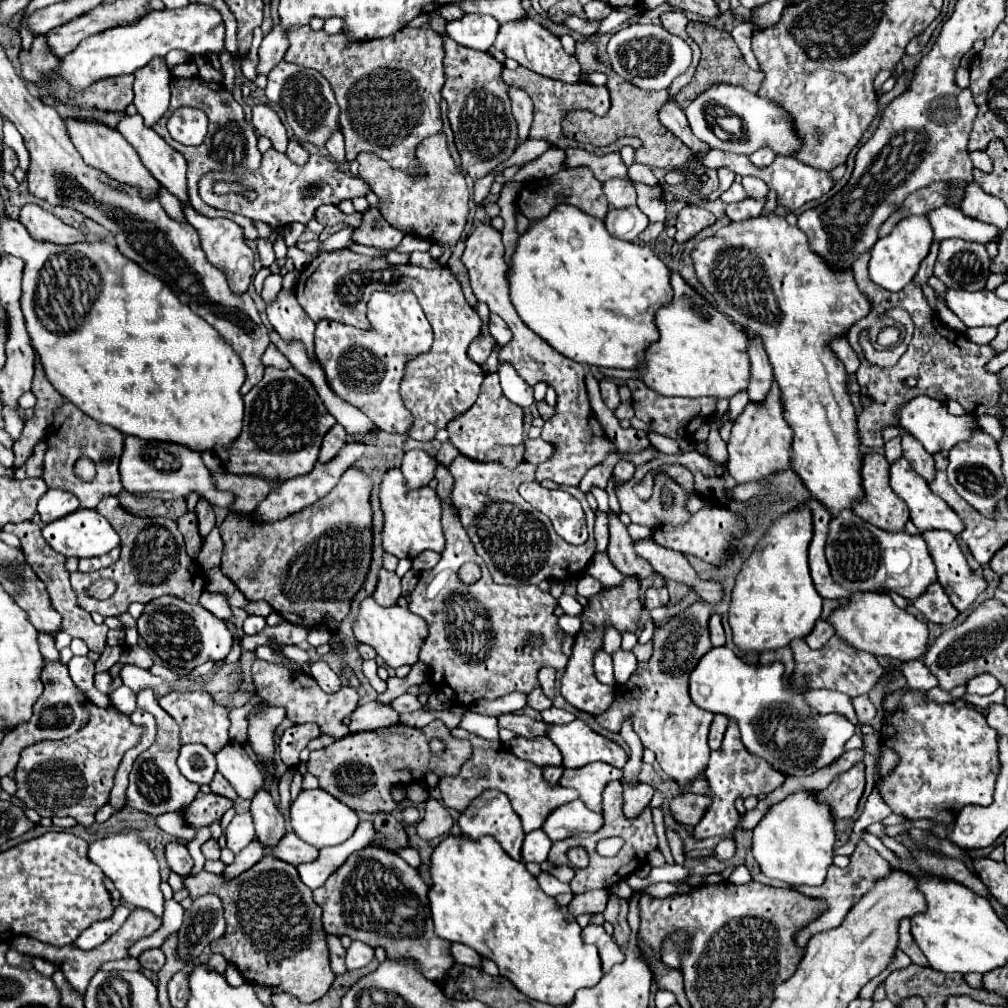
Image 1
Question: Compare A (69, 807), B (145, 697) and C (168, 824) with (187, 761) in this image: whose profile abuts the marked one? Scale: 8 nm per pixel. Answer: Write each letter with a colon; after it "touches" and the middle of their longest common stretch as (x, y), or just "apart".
A: apart
B: touches (180, 770)
C: apart

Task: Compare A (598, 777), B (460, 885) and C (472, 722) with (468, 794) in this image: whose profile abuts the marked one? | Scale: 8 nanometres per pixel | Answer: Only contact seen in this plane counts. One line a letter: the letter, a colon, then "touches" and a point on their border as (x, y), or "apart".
A: touches (572, 788)
B: apart
C: touches (478, 734)

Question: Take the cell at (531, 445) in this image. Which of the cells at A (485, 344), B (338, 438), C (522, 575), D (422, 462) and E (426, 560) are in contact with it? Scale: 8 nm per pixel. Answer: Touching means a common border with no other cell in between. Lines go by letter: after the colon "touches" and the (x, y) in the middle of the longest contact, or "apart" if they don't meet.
A: apart
B: apart
C: touches (529, 463)
D: apart
E: apart

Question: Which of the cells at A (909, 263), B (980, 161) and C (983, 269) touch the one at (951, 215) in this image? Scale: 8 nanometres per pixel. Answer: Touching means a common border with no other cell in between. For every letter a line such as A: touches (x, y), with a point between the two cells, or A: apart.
A: touches (931, 226)
B: apart
C: touches (963, 240)

